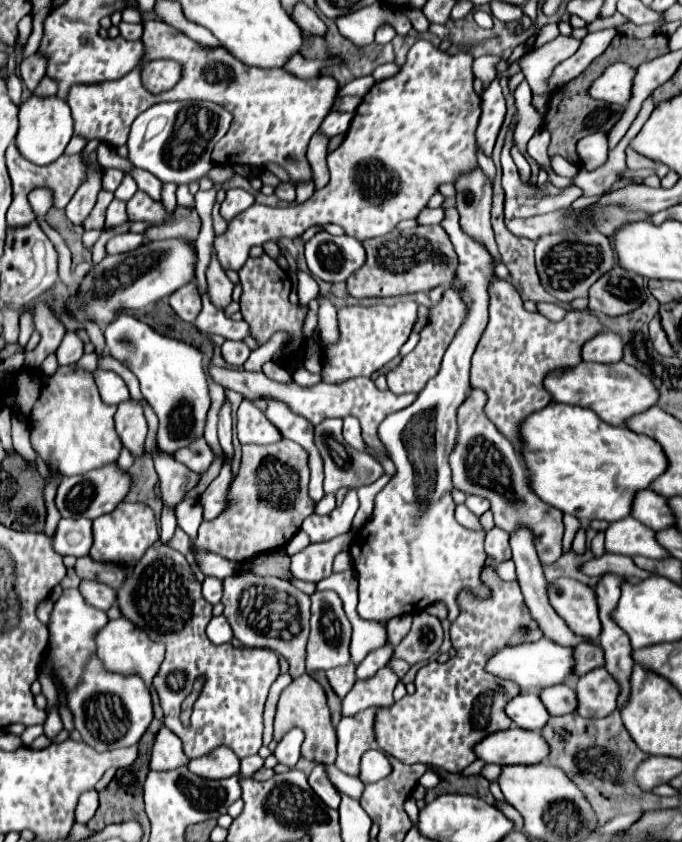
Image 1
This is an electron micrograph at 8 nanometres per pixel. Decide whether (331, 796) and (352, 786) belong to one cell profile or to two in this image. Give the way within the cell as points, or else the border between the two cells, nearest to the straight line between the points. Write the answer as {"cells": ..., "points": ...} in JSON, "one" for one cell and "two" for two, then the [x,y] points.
{"cells":"two","points":[[325,764],[326,772],[328,772],[330,780],[332,780],[332,783],[339,789],[341,793]]}

